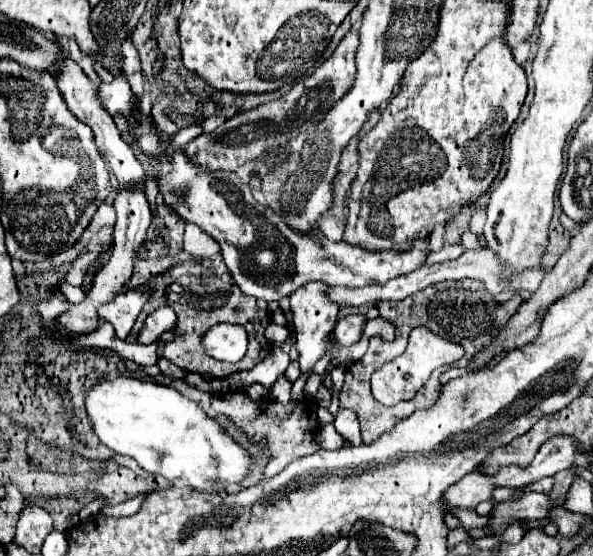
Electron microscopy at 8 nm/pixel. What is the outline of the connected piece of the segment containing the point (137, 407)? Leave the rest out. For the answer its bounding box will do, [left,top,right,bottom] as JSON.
[85,376,257,492]

